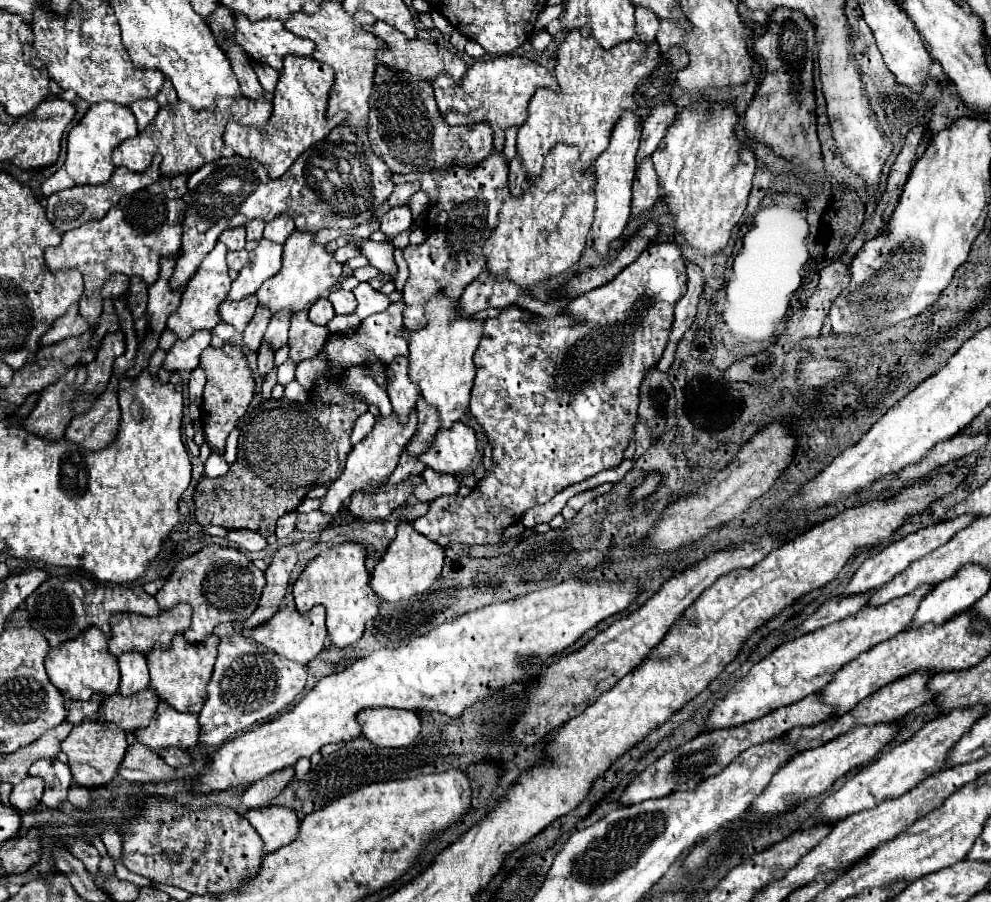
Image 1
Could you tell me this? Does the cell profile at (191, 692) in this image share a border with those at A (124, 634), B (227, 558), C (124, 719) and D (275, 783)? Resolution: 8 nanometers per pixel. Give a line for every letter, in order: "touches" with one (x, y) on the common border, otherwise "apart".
A: touches (162, 645)
B: touches (193, 642)
C: touches (155, 691)
D: apart

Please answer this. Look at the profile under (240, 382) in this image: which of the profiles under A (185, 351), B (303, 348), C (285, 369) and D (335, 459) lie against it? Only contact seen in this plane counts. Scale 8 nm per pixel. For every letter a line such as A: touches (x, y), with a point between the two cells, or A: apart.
A: touches (200, 354)
B: apart
C: apart
D: touches (242, 417)

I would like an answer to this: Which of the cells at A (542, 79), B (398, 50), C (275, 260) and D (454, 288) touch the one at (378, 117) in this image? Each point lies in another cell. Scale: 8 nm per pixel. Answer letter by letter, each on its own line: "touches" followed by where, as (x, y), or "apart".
A: touches (446, 121)
B: touches (405, 72)
C: apart
D: touches (452, 163)

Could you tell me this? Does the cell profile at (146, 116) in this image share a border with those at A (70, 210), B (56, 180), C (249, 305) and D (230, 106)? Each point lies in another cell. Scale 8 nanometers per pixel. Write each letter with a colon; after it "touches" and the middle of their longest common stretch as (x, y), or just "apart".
A: apart
B: apart
C: apart
D: touches (150, 121)

